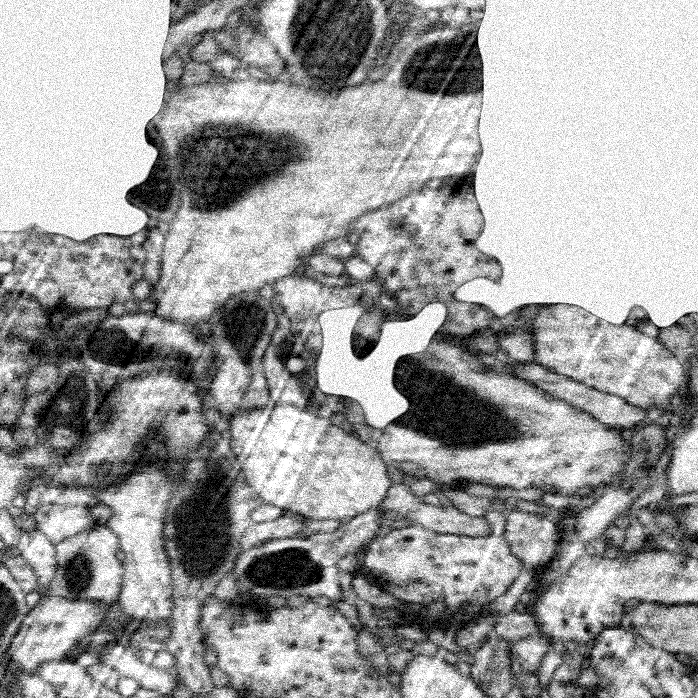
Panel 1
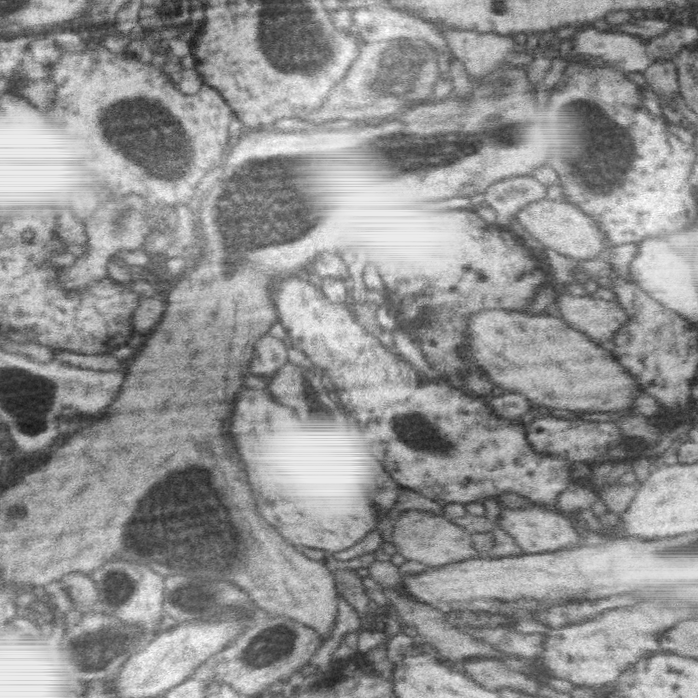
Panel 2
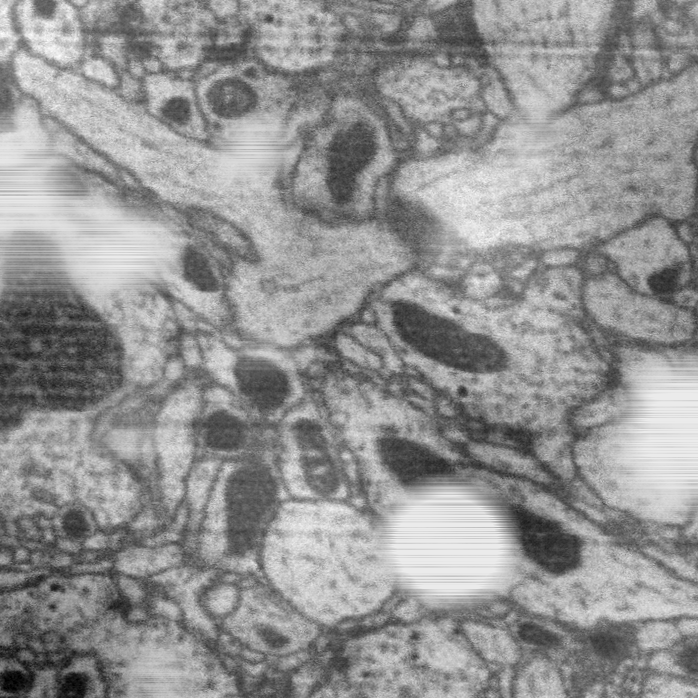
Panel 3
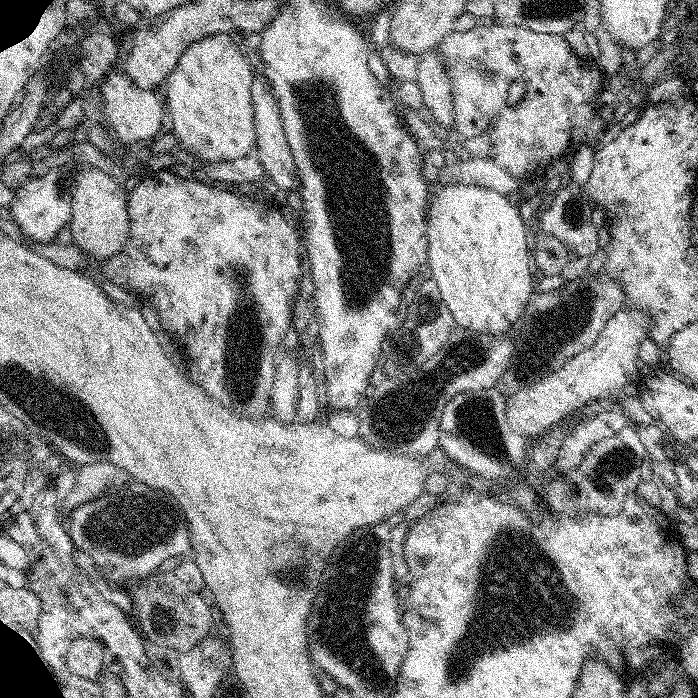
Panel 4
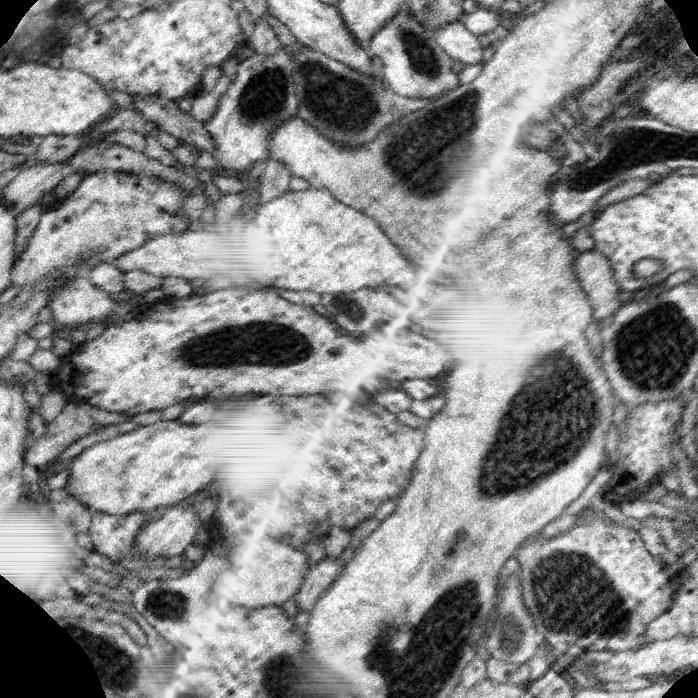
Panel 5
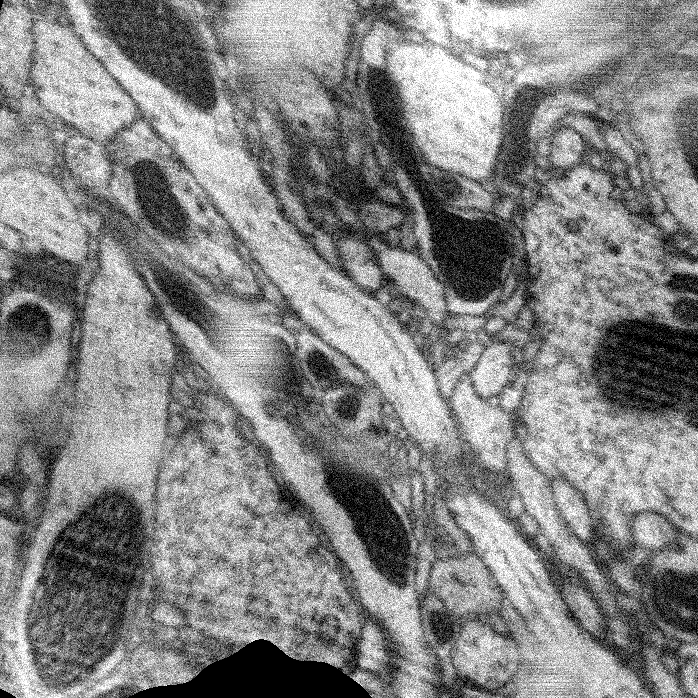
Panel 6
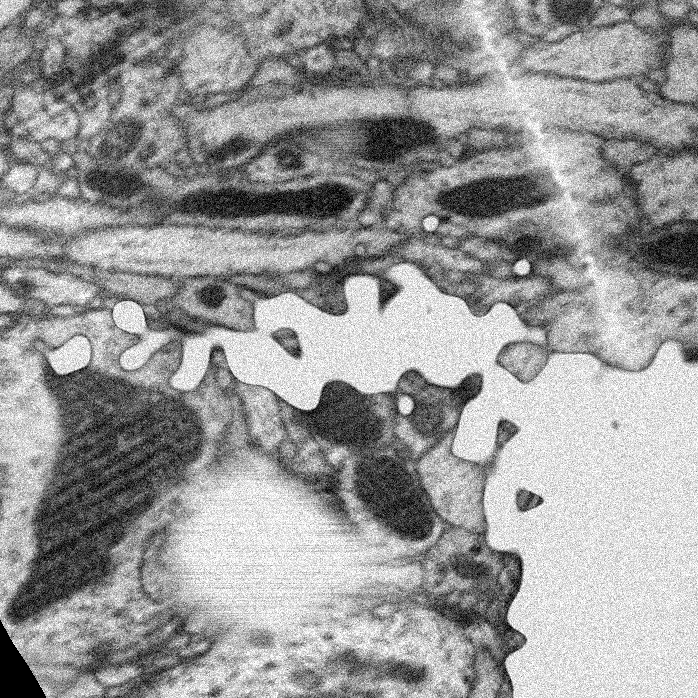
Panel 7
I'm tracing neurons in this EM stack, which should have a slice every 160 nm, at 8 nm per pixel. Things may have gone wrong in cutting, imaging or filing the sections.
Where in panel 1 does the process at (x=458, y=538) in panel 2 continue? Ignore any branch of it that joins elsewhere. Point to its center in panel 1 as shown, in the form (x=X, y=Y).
(x=442, y=520)

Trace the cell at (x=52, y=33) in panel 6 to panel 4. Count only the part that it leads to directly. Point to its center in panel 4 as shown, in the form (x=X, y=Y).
(x=208, y=102)

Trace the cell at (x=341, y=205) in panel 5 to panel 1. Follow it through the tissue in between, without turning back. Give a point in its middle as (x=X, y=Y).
(x=301, y=463)

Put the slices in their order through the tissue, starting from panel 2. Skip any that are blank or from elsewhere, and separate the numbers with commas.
2, 5, 1, 4, 3, 7, 6

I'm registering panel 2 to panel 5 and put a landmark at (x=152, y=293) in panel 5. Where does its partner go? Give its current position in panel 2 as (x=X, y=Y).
(x=481, y=526)

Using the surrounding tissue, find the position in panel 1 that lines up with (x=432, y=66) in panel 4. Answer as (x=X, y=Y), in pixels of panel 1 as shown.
(x=493, y=539)

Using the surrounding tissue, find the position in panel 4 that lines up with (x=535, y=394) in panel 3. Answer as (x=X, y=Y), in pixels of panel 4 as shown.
(x=221, y=202)

